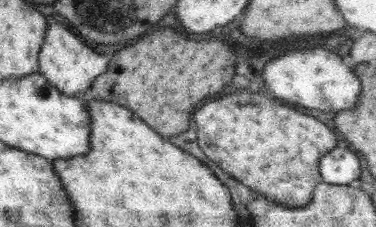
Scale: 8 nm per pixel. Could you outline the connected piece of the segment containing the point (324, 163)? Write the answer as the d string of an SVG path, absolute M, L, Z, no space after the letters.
M332 149L320 159L320 177L332 185L346 185L360 177L360 156L350 149Z

